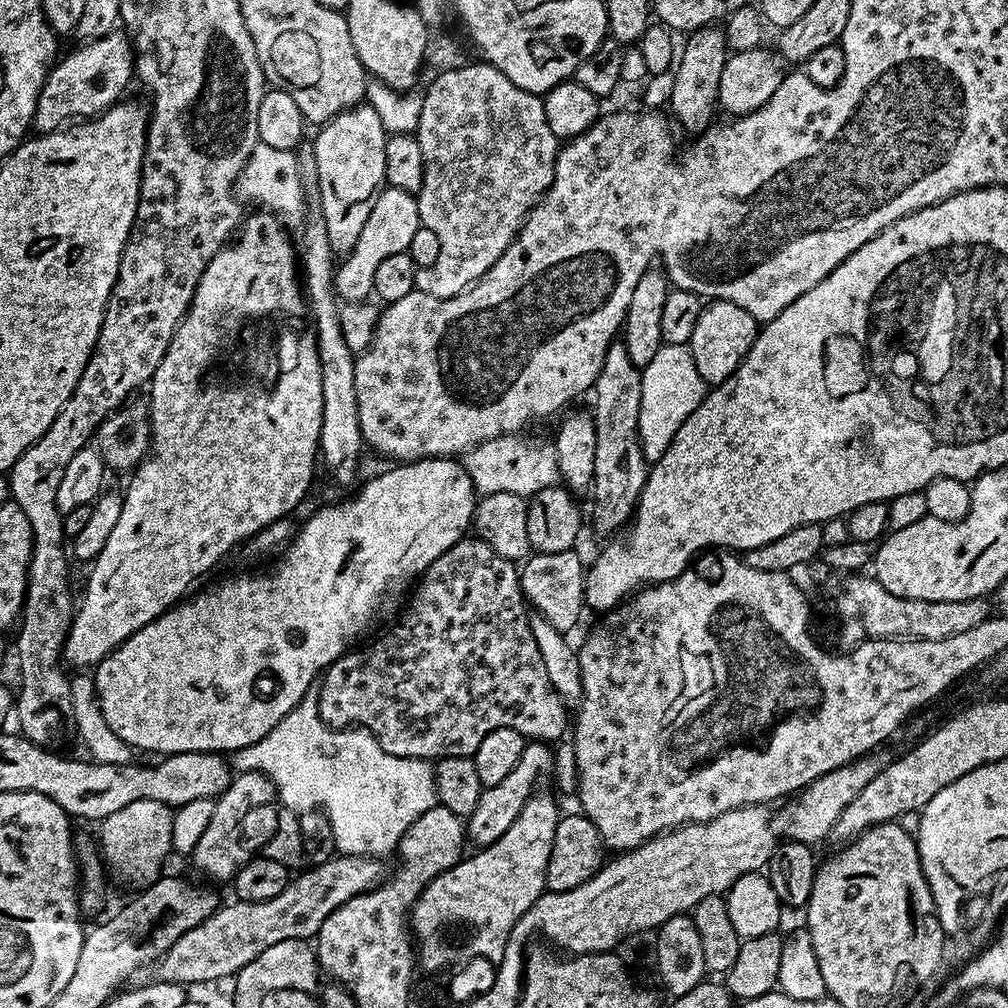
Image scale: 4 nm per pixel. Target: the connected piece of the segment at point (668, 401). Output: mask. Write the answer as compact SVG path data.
M661 344L658 354L642 369L642 406L638 426L640 427L640 445L644 458L655 462L670 450L670 442L674 442L674 434L678 434L678 426L698 410L704 401L706 385L698 374L698 366L694 366L691 347L682 344Z

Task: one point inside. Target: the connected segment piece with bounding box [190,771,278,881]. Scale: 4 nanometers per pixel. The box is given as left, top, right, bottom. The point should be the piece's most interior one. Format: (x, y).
(218, 854)

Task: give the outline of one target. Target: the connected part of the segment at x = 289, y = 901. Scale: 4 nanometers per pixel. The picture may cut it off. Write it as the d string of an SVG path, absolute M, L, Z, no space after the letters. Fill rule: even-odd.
M337 854L331 860L309 867L307 869L309 872L301 871L299 873L301 876L297 880L295 877L289 883L288 888L282 890L282 894L278 894L278 898L270 898L266 902L246 900L228 904L225 908L224 905L217 907L213 916L206 918L206 922L202 922L194 930L186 930L186 934L182 934L182 938L178 938L178 942L174 942L172 949L162 957L163 975L167 979L185 986L208 984L211 980L224 980L227 976L228 979L235 977L236 973L242 970L242 966L246 966L246 962L254 962L254 958L258 958L258 954L262 954L262 950L266 950L266 946L274 946L274 942L311 941L322 926L322 922L326 922L326 918L330 914L334 914L334 910L338 910L338 906L342 906L342 902L350 902L350 898L368 892L381 883L380 864L379 859L371 856Z

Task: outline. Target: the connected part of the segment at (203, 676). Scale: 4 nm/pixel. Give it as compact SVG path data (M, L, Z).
M429 458L400 462L392 466L389 472L384 472L381 476L366 481L365 484L364 482L365 480L352 492L357 491L353 494L352 500L344 500L341 504L328 504L325 508L318 509L301 528L299 525L298 531L291 540L287 541L286 547L283 549L282 555L284 557L281 560L273 559L271 561L273 564L265 572L236 572L233 576L224 576L221 580L206 585L197 596L189 595L187 598L181 599L175 606L163 612L154 622L142 626L142 630L138 630L133 636L126 638L126 642L119 644L102 663L95 665L94 679L96 696L100 700L100 709L106 722L110 722L110 730L114 730L114 734L118 734L118 738L122 738L122 742L132 745L133 749L139 751L141 748L144 752L160 752L156 754L174 752L231 754L266 738L266 734L270 734L270 730L274 730L274 726L278 726L278 722L282 722L282 718L286 718L286 714L290 714L290 710L299 706L305 694L313 689L324 669L349 651L355 645L352 643L359 636L366 635L375 620L384 620L387 616L392 615L395 617L406 593L413 587L414 581L423 576L439 556L446 554L446 550L450 550L450 546L465 539L467 532L464 531L469 531L472 516L476 512L478 496L466 474L463 463L452 458Z

